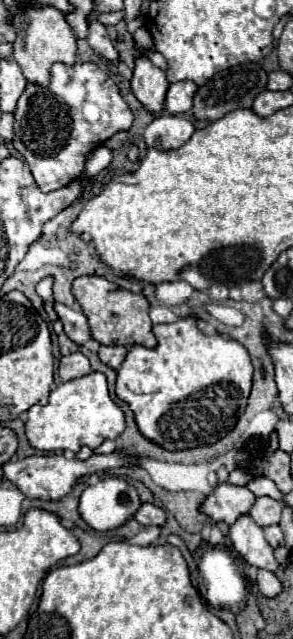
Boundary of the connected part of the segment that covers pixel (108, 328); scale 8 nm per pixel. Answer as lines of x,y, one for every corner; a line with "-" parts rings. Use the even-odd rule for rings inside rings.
77,277
73,281
73,295
81,305
89,327
91,337
101,345
143,345
147,349
157,347
157,339
151,331
149,319
149,303
141,293
131,293
107,281
105,277

